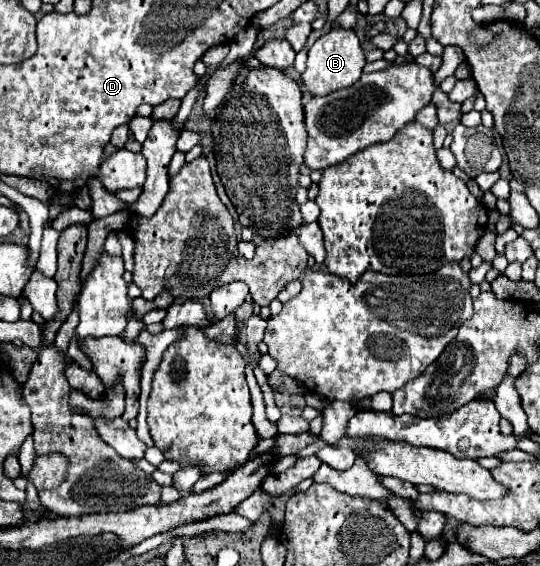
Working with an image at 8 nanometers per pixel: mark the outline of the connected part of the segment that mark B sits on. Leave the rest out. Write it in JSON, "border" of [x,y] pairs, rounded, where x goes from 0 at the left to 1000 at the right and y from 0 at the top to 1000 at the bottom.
{"border":[[[615,48],[607,58],[589,65],[585,76],[570,87],[570,118],[559,133],[559,143],[578,168],[607,168],[622,157],[637,157],[656,143],[663,143],[674,111],[678,104],[667,72],[659,65],[659,55],[637,48]]]}

